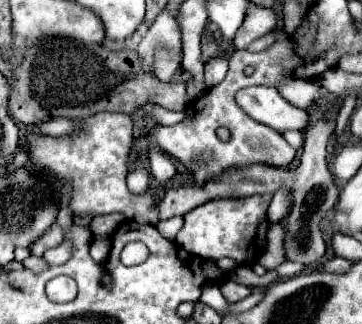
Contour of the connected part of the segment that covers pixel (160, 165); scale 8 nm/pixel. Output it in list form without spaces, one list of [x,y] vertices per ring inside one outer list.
[[[152,147],[152,149],[148,151],[148,159],[150,159],[150,173],[154,175],[156,181],[164,183],[164,181],[172,179],[172,175],[174,175],[174,165],[172,165],[172,161],[170,161],[160,149],[154,149],[154,147]]]

